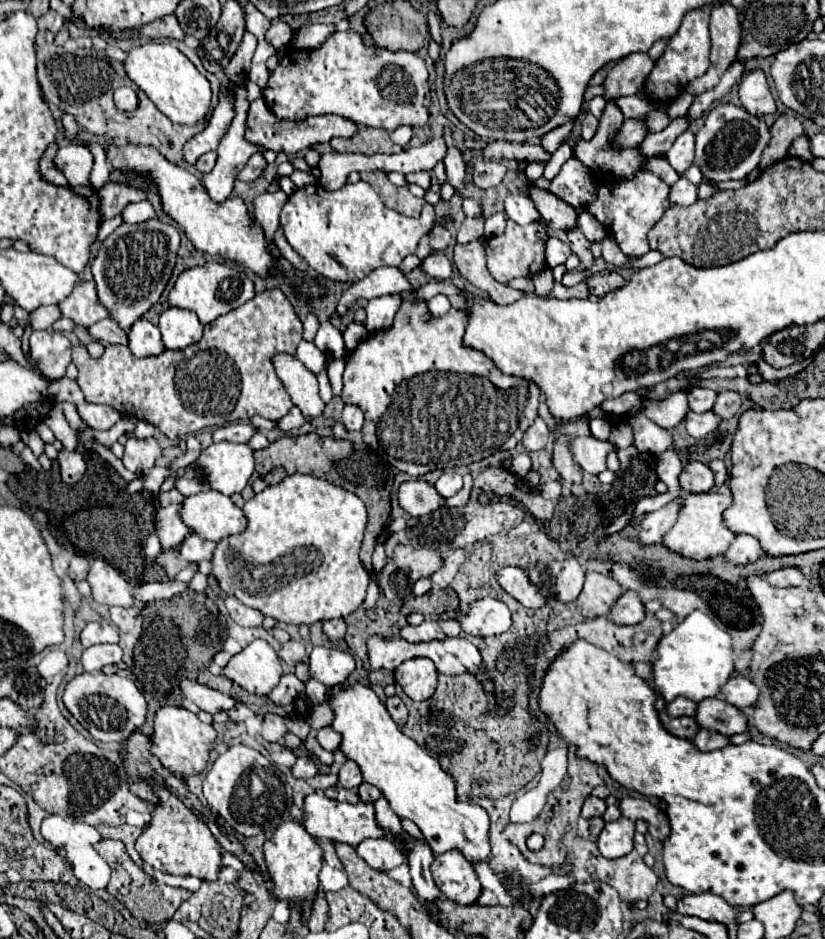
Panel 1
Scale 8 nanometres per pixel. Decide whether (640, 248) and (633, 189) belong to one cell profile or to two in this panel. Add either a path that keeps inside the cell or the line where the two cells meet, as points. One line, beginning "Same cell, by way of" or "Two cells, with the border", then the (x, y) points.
Same cell, by way of (637, 222)

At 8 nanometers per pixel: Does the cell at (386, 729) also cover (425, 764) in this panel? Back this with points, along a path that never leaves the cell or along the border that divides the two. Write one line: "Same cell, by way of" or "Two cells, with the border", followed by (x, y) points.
Same cell, by way of (402, 751)

